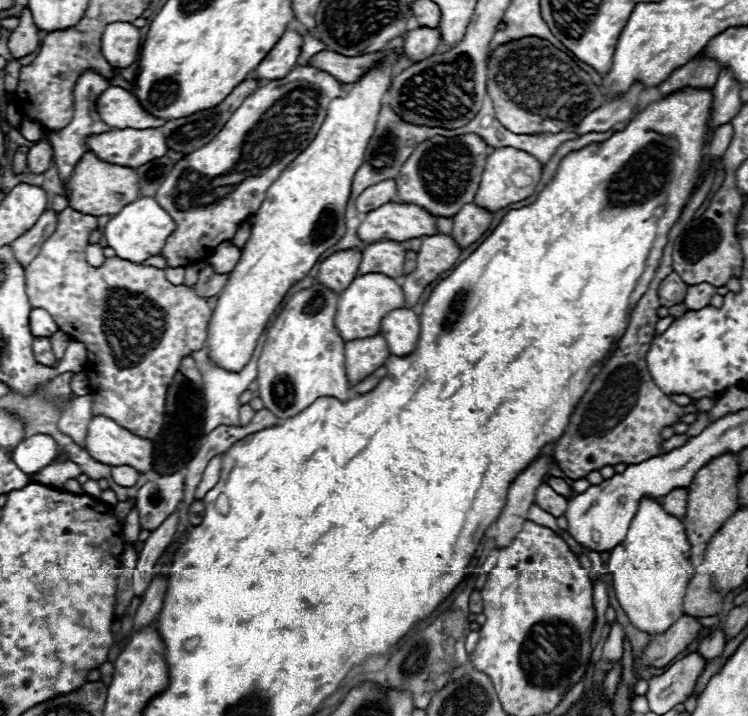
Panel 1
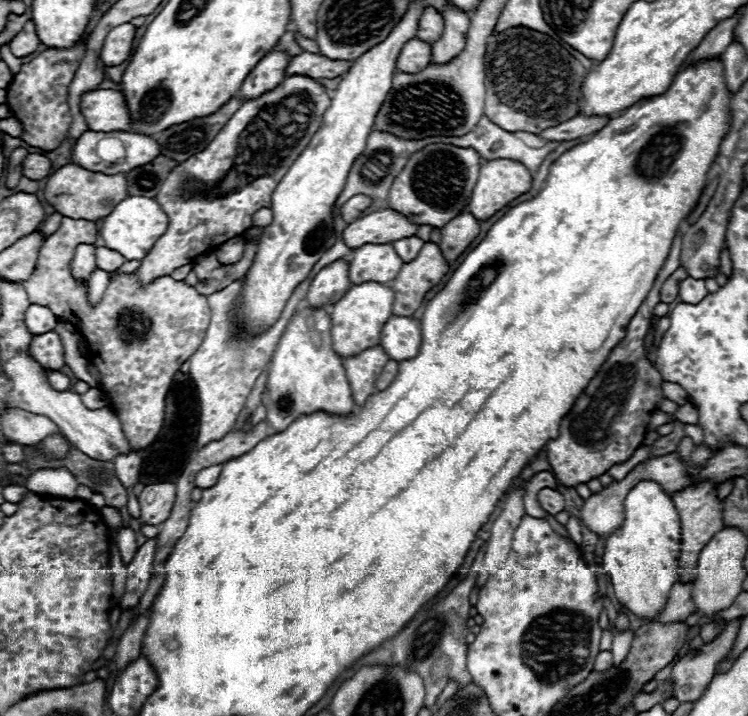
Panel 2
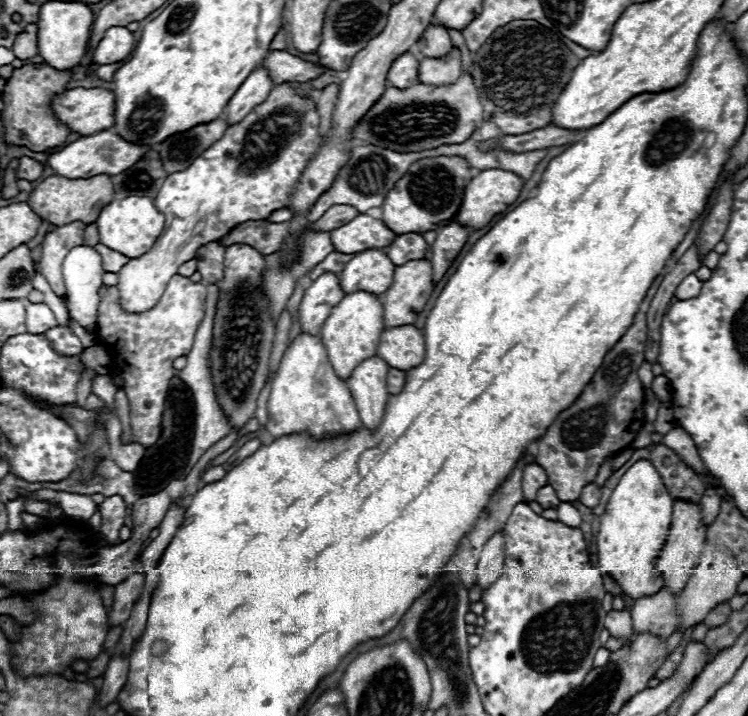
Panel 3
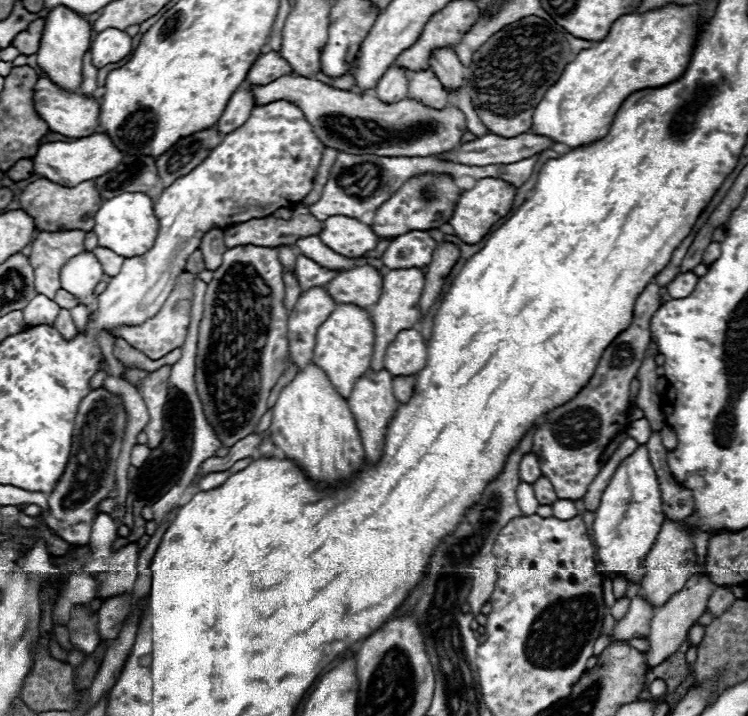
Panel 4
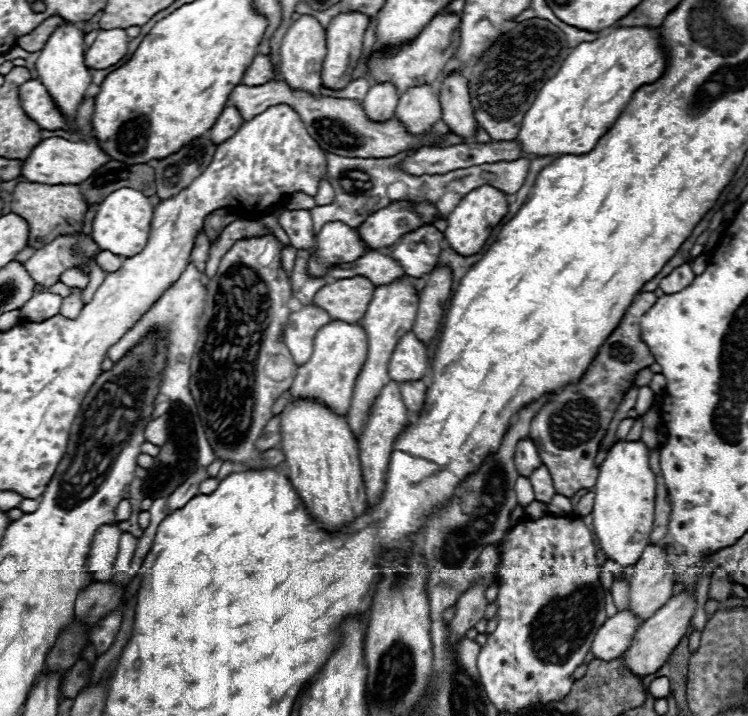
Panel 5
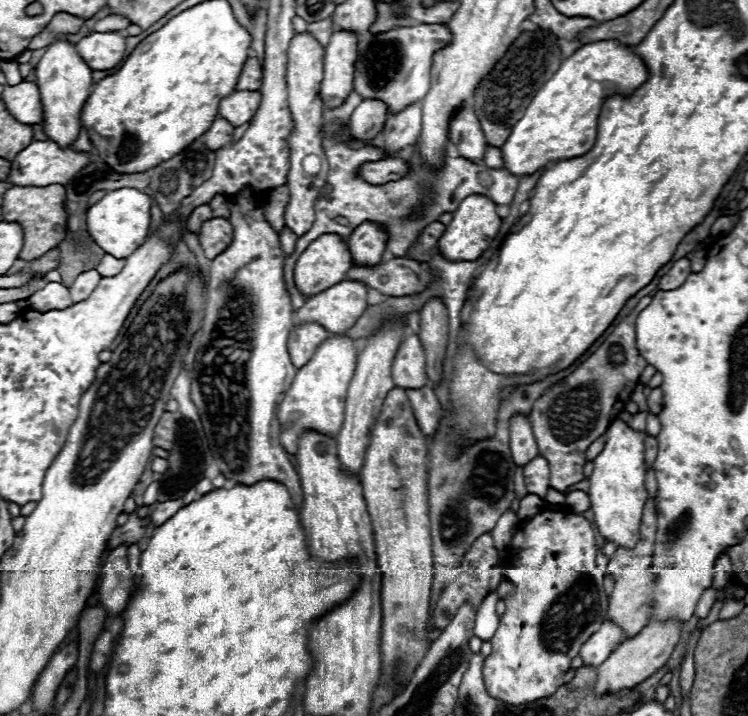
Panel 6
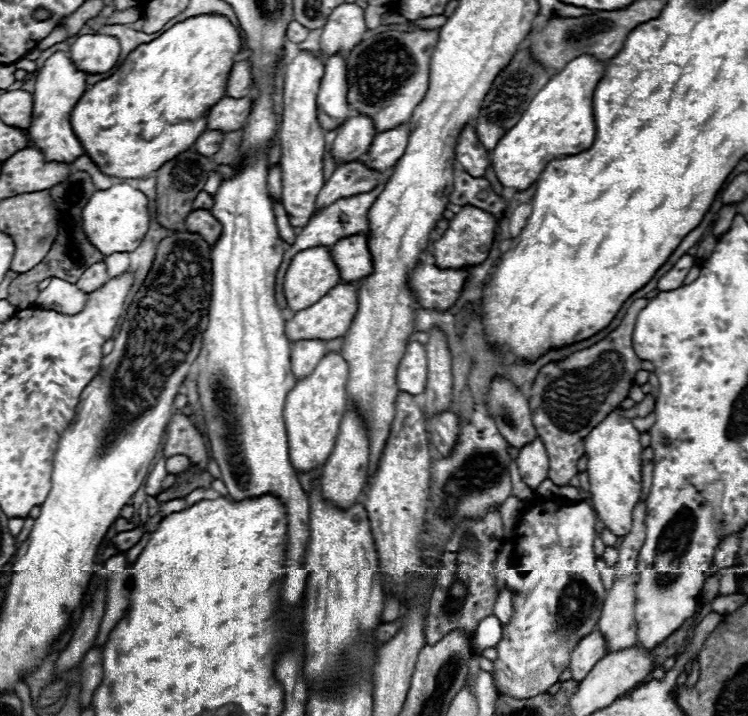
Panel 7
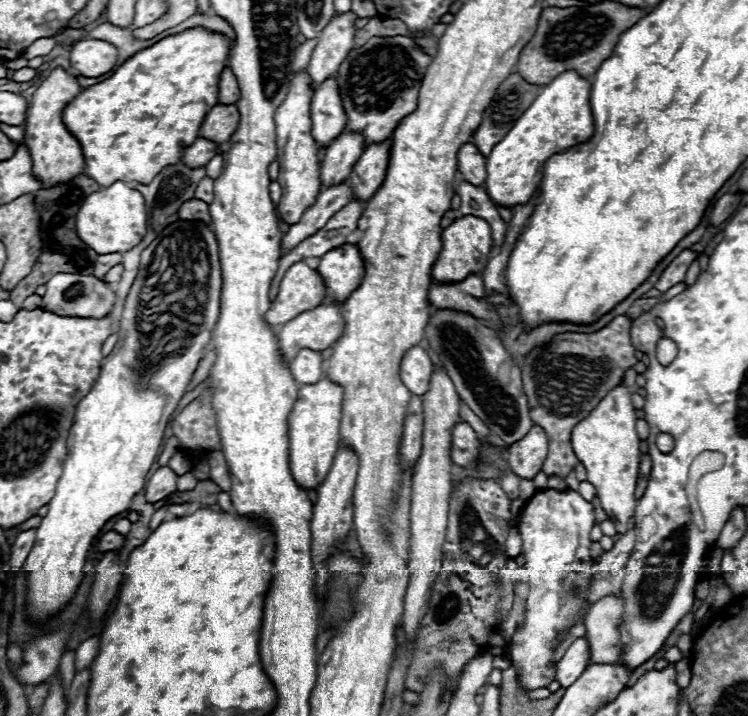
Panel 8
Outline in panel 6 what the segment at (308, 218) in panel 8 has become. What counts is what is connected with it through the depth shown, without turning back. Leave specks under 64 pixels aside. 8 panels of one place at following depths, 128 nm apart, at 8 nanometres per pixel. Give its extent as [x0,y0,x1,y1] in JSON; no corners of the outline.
[358,158,408,186]

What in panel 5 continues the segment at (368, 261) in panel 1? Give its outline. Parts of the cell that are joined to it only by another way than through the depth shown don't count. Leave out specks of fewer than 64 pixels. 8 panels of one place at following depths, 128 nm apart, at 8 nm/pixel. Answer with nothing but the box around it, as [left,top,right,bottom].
[314,278,374,322]

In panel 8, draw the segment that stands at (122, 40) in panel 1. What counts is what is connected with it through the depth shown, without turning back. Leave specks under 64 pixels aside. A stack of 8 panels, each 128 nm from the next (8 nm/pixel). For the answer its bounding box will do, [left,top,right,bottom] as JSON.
[70,40,118,78]

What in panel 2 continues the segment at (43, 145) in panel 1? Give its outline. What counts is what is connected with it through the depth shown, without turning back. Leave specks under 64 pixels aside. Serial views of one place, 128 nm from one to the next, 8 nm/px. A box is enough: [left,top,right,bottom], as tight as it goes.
[22,154,50,180]

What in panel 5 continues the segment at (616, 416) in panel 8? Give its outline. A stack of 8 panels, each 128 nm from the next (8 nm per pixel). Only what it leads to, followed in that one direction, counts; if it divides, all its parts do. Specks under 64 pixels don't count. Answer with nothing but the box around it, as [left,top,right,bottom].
[592,442,656,568]

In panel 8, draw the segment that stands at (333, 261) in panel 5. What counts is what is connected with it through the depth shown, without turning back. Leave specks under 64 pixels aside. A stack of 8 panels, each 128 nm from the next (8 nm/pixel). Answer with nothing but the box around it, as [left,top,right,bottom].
[264,262,324,328]

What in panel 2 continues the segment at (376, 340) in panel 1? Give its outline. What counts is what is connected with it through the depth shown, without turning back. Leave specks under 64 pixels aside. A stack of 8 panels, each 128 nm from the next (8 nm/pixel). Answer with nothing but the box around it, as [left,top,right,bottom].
[344,346,390,406]

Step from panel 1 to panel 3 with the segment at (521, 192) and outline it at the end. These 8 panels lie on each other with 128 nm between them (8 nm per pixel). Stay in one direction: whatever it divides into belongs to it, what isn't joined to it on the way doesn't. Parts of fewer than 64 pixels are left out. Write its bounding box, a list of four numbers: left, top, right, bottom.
[454,170,524,230]

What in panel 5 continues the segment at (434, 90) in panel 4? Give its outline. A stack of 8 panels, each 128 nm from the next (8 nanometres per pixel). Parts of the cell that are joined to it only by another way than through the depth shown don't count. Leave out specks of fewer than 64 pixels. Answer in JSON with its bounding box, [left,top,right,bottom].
[394,86,442,134]

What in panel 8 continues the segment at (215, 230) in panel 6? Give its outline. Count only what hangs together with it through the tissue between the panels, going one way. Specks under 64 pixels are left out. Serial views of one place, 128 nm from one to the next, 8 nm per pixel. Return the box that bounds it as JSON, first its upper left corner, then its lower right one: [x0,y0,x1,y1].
[178,198,212,224]

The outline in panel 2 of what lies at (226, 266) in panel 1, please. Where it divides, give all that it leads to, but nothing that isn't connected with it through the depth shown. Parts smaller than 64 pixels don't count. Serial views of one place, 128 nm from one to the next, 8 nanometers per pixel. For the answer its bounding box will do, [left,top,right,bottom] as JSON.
[216,236,246,264]

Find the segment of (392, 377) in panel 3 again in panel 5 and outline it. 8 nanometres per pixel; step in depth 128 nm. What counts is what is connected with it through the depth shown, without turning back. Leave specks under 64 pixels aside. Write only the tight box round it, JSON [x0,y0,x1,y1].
[400,380,426,414]

